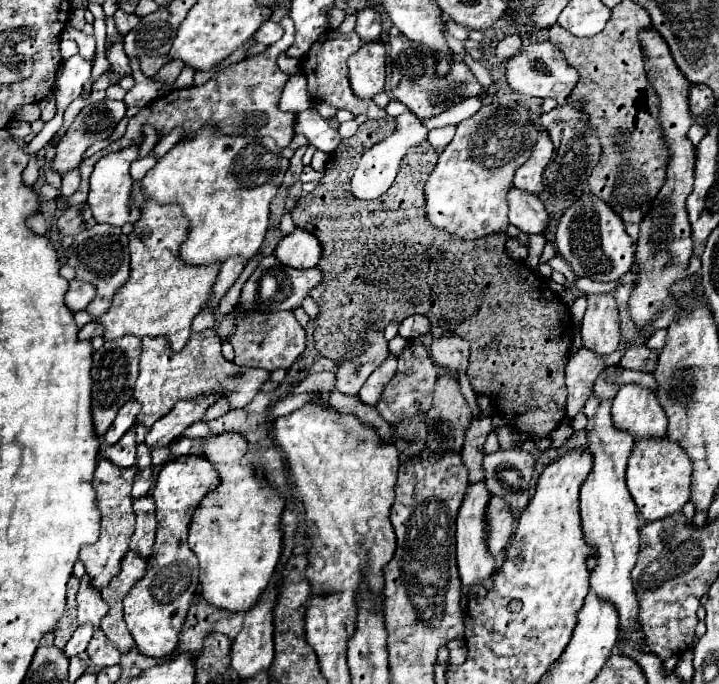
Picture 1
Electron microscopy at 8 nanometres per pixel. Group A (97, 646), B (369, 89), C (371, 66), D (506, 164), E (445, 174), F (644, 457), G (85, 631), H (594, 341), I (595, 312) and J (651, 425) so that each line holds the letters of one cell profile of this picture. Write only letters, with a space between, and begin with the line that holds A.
A
B C
D E
F
G
H I
J

